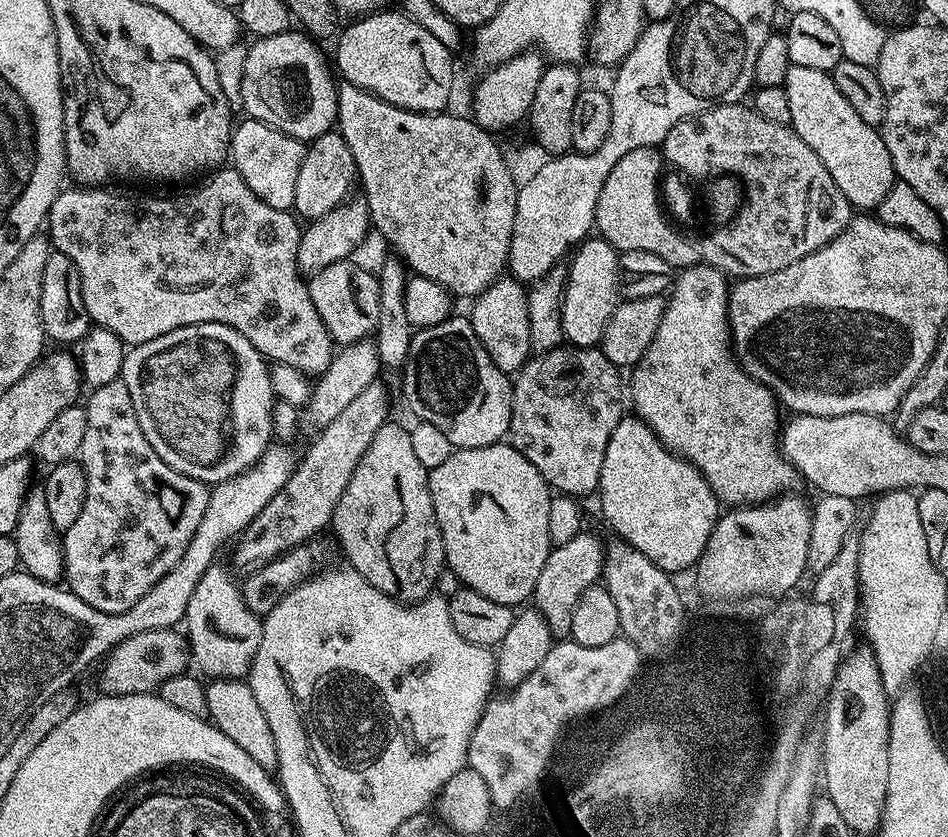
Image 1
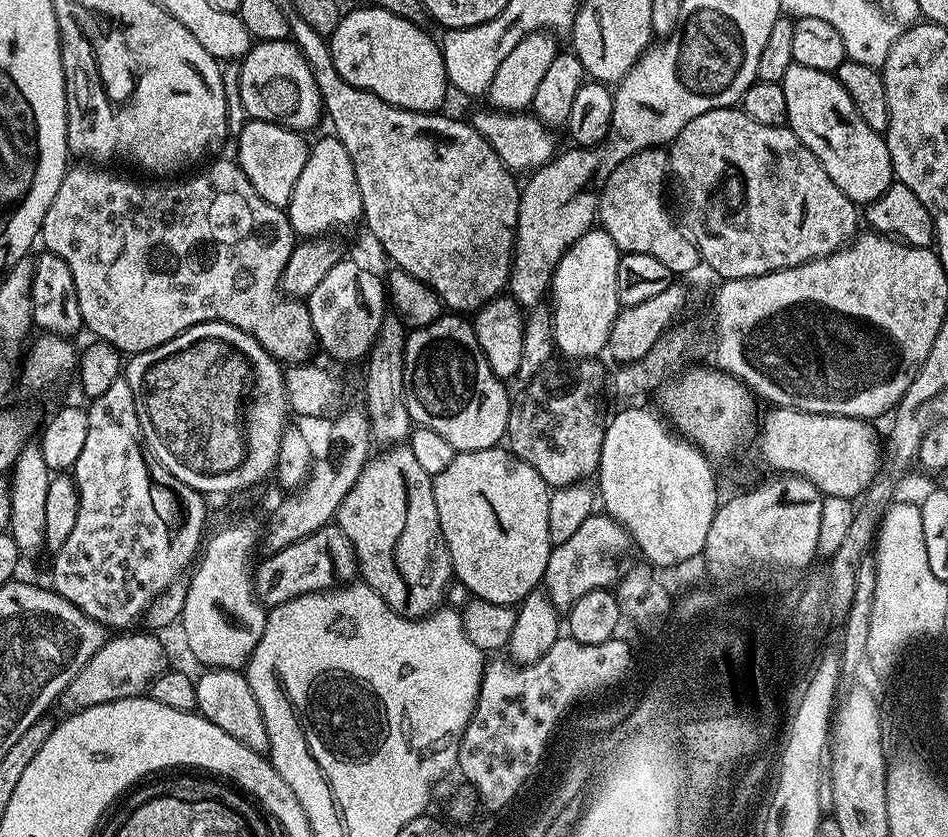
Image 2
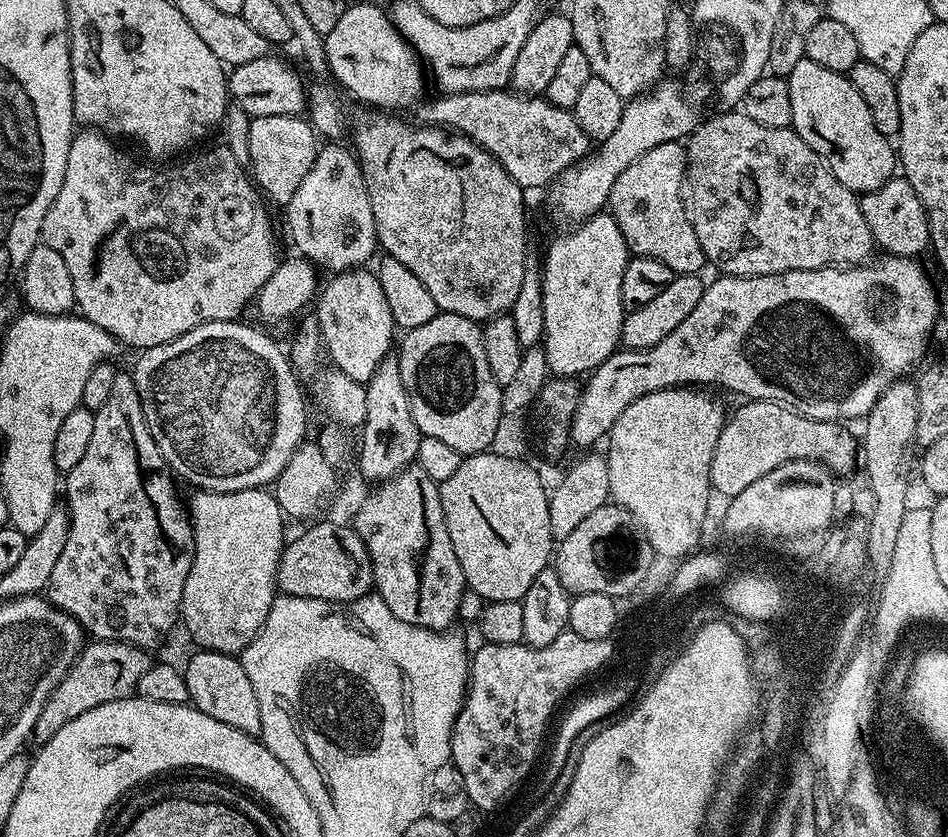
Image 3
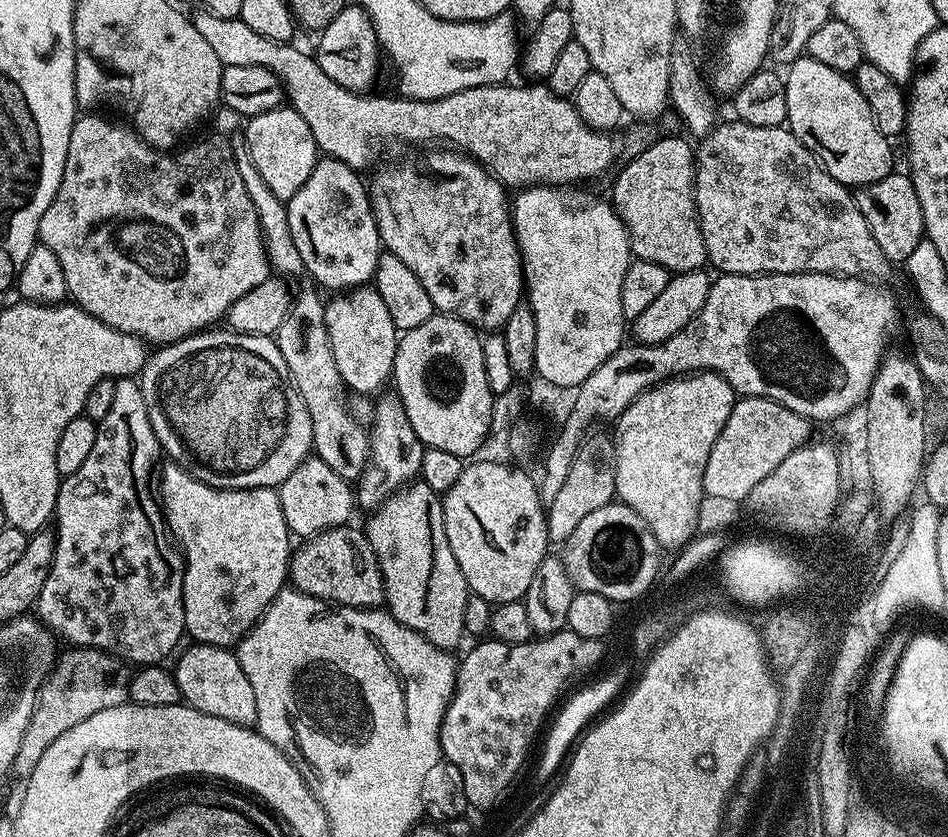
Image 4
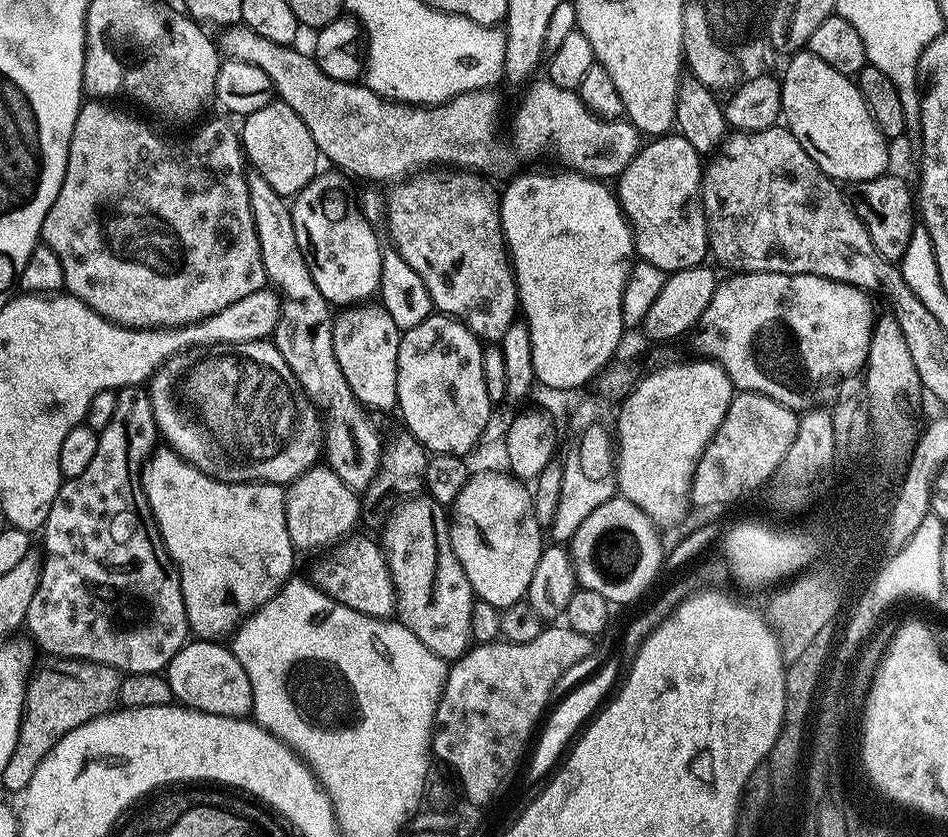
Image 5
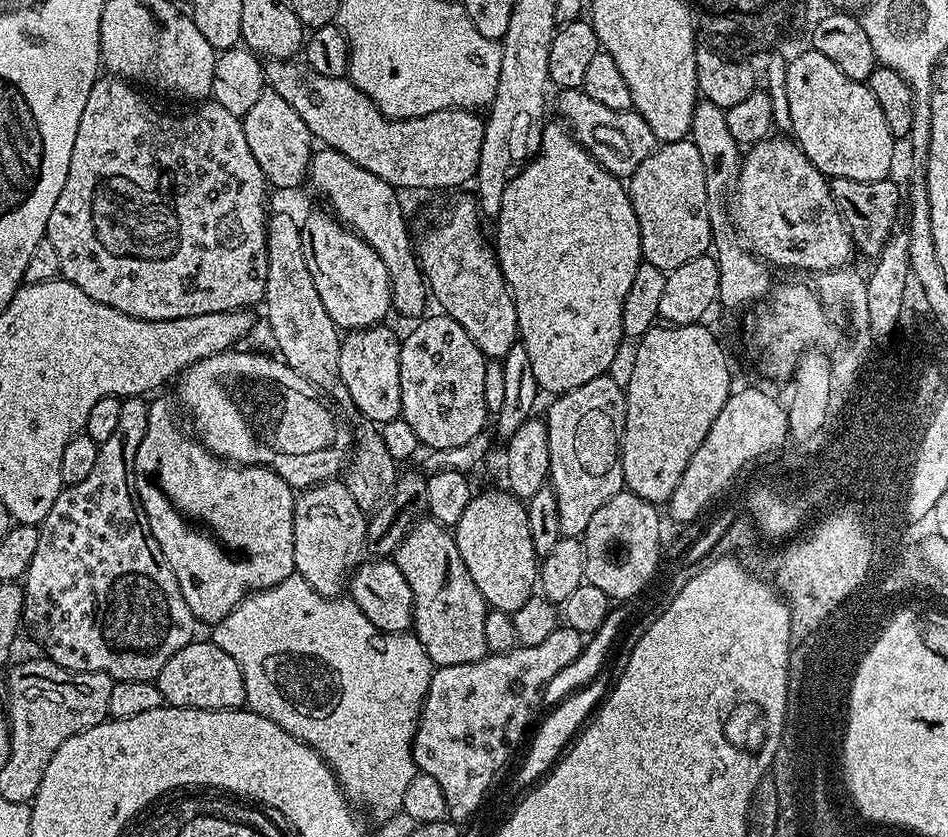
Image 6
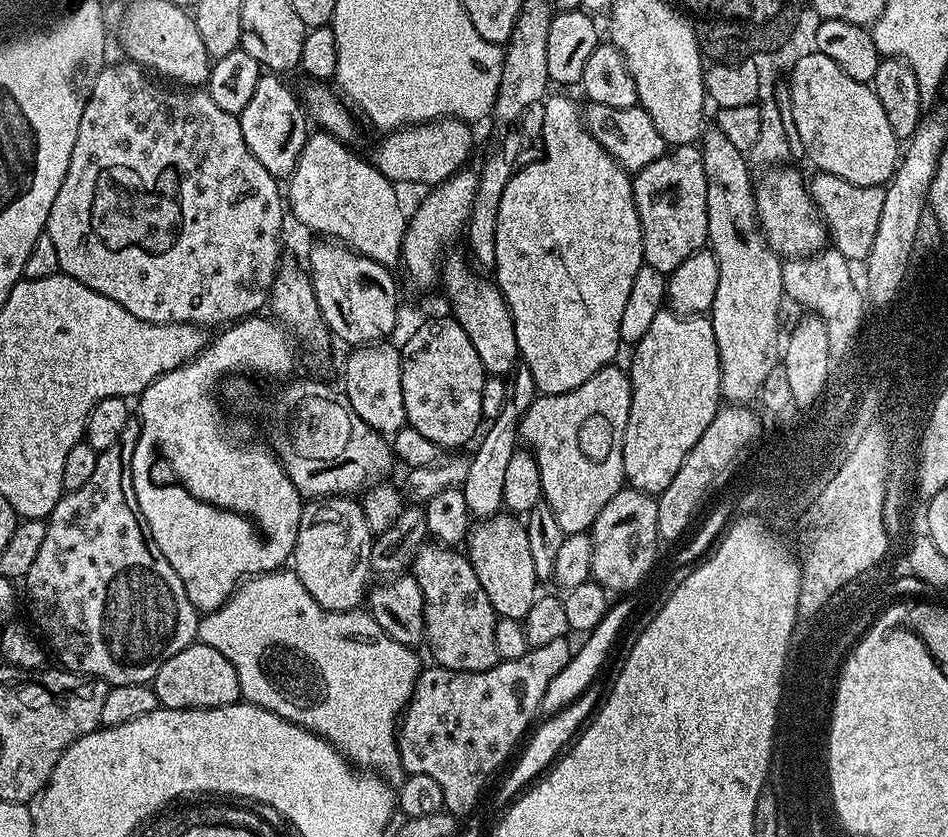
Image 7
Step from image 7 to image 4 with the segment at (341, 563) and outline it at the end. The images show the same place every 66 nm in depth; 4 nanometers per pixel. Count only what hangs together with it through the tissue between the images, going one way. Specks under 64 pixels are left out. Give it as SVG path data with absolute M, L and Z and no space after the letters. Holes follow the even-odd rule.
M310 456L300 463L290 478L278 486L277 492L289 533L300 536L302 540L347 525L352 510L356 508L355 491L351 483L334 474L334 470L317 456Z

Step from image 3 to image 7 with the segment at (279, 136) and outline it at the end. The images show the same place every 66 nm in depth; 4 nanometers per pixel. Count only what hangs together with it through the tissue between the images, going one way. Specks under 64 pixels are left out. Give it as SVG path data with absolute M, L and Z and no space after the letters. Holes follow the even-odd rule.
M276 74L261 75L258 86L254 86L254 94L250 94L250 102L246 102L246 106L238 115L242 138L246 138L250 154L254 154L254 158L258 158L258 162L262 162L262 166L266 166L272 176L287 178L292 175L302 154L302 146L308 141L310 124L302 111L298 96L280 80L283 79Z

